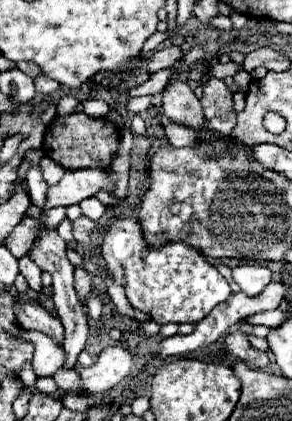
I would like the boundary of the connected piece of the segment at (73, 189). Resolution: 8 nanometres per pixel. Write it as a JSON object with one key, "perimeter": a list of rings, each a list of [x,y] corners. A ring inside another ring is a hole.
{"perimeter":[[[98,165],[88,167],[80,171],[66,171],[58,185],[48,187],[44,213],[54,207],[68,207],[74,203],[80,203],[82,199],[94,197],[98,191],[112,193],[116,189],[112,177],[110,177],[110,165]]]}

